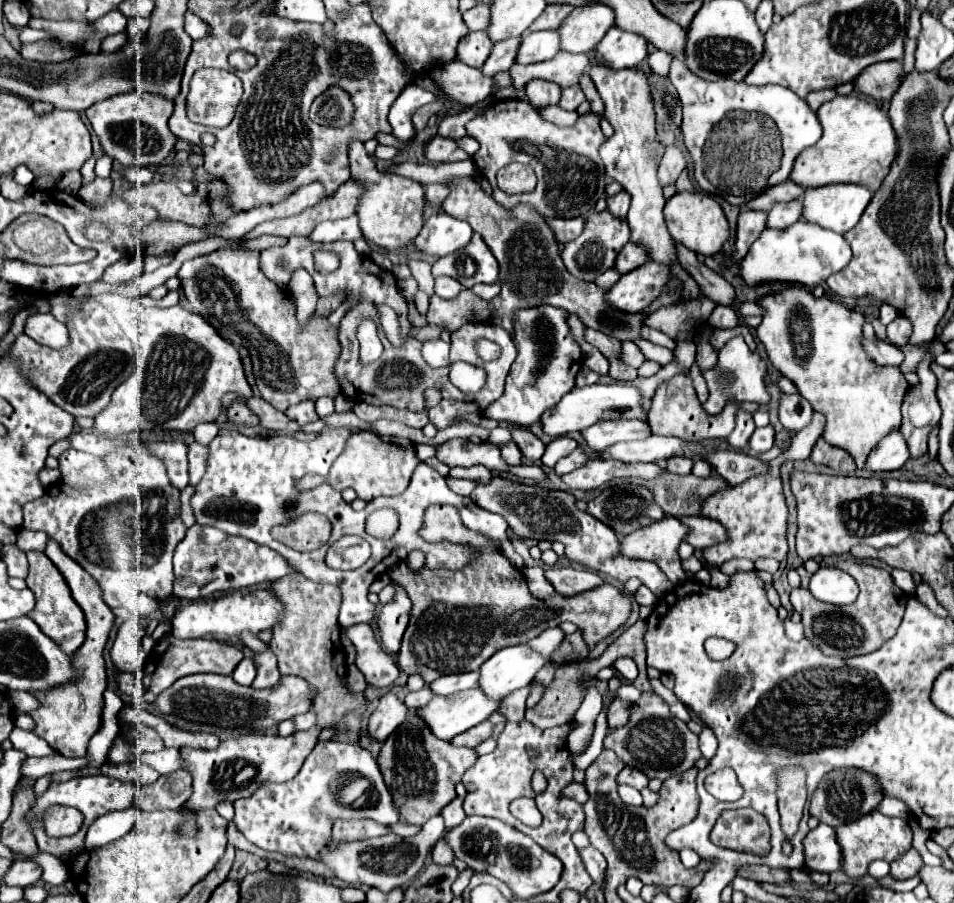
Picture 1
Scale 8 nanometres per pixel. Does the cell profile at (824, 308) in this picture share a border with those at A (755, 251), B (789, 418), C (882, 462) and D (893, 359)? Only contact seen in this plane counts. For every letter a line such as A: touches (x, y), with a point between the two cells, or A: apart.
A: touches (801, 285)
B: touches (807, 400)
C: touches (875, 445)
D: touches (868, 355)

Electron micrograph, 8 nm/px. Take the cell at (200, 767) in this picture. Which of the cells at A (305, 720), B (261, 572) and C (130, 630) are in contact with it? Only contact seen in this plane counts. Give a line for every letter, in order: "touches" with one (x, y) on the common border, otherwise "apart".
A: touches (307, 729)
B: apart
C: apart

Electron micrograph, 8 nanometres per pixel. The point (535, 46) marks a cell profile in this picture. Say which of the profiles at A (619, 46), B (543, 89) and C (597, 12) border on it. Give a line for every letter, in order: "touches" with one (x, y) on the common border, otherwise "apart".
A: apart
B: apart
C: touches (560, 39)

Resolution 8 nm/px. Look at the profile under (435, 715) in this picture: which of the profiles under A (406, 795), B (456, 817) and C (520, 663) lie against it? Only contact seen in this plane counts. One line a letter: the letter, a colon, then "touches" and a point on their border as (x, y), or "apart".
A: touches (430, 729)
B: apart
C: touches (488, 695)

